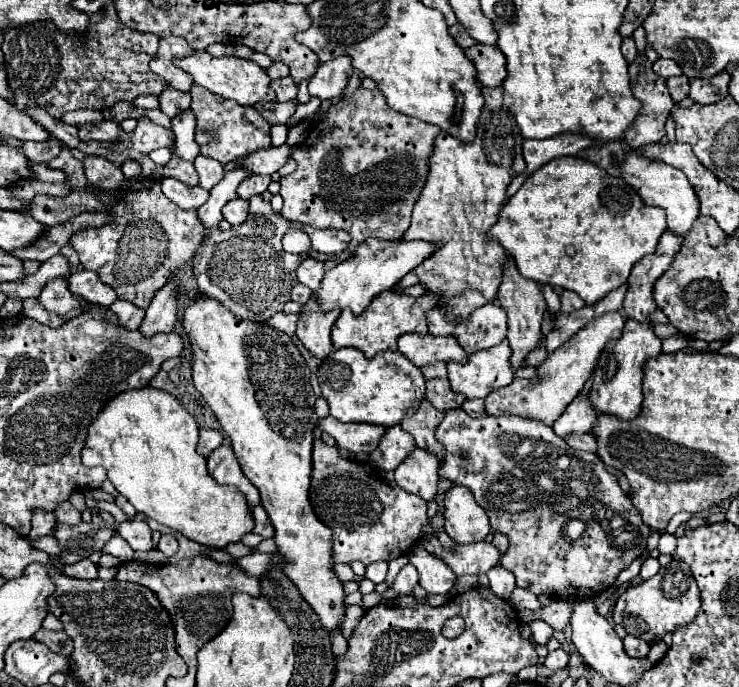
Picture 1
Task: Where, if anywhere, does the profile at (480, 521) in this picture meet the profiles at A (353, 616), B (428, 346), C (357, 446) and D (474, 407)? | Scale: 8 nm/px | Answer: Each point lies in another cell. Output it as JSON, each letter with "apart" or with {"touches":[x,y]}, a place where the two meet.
{"A":"apart","B":"apart","C":"apart","D":"apart"}

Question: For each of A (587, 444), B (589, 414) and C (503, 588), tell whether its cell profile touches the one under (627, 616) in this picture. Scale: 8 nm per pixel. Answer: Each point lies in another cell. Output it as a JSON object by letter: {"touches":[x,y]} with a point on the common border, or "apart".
{"A":"apart","B":"apart","C":"apart"}

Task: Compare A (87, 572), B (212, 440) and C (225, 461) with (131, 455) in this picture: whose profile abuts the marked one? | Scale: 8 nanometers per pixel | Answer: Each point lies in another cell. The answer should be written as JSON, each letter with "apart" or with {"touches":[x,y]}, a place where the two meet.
{"A":"apart","B":{"touches":[197,443]},"C":{"touches":[225,483]}}

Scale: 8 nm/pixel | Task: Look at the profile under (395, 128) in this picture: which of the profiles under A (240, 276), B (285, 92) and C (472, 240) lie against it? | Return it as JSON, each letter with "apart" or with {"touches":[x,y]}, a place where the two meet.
{"A":{"touches":[288,219]},"B":"apart","C":{"touches":[423,185]}}

